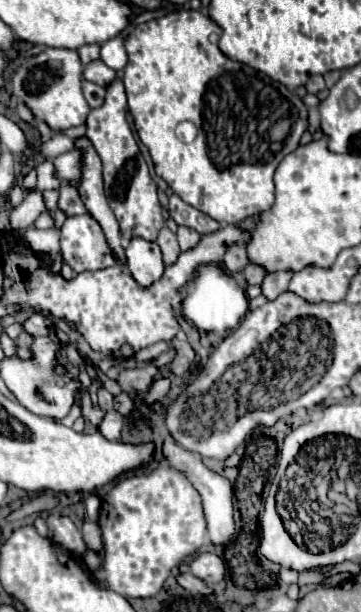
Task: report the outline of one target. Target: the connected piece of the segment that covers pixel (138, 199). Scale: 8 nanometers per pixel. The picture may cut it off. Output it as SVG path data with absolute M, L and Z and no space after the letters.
M115 79L107 87L105 103L97 109L91 109L87 115L87 137L95 145L101 161L103 161L103 181L105 181L105 197L107 203L119 223L119 231L123 239L143 237L147 241L155 241L159 229L165 225L163 209L157 199L157 185L149 175L149 165L143 159L139 145L131 133L131 127L125 117L125 87L121 79Z

